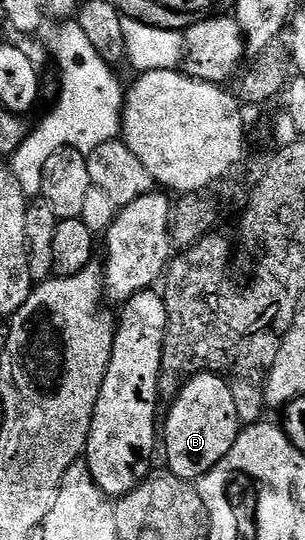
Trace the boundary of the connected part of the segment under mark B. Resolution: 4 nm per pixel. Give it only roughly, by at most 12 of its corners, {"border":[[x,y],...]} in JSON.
{"border":[[196,374],[163,418],[168,473],[200,480],[237,442],[232,385]]}

